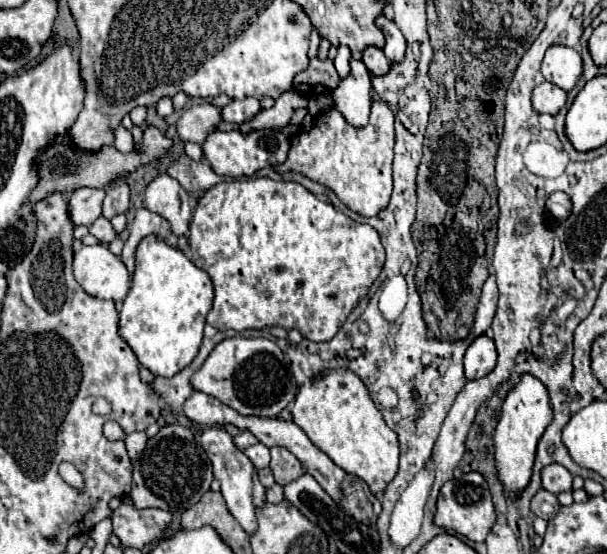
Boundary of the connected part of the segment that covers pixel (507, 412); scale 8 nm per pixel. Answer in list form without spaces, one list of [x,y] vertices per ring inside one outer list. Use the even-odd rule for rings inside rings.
[[[523,375],[521,381],[509,391],[507,399],[503,401],[501,417],[499,417],[499,423],[493,431],[497,475],[499,475],[499,481],[511,501],[515,501],[519,497],[519,493],[531,481],[537,443],[539,443],[543,431],[547,429],[547,425],[551,423],[551,419],[553,419],[553,411],[549,405],[547,389],[533,375]]]

